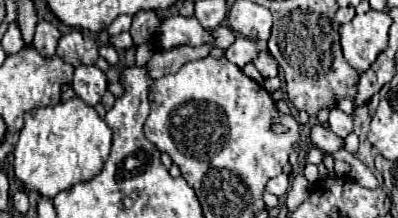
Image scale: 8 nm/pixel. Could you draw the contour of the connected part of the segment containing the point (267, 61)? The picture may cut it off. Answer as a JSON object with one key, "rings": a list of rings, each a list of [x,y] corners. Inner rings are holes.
{"rings":[[[260,51],[258,57],[256,57],[256,61],[254,61],[254,65],[260,71],[260,75],[266,77],[266,79],[278,75],[278,63],[276,63],[276,59],[268,51]]]}

